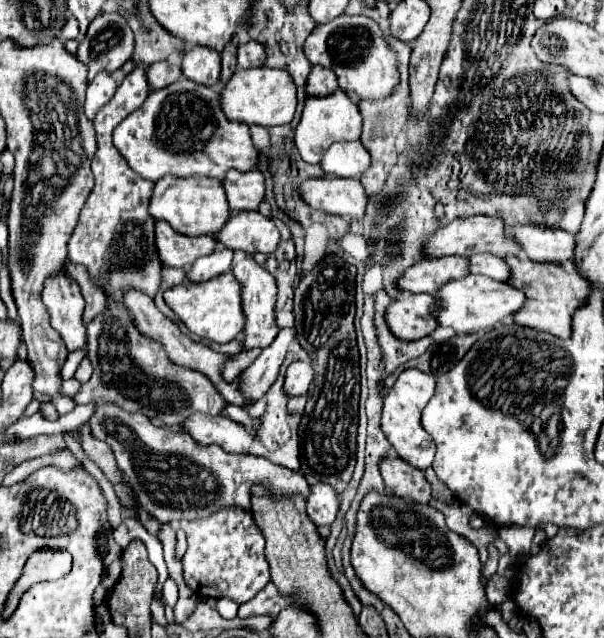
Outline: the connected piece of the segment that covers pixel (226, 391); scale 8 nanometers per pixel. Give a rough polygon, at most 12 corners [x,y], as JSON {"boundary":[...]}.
{"boundary":[[125,293],[141,335],[175,365],[203,373],[227,403],[247,407],[239,377],[223,379],[231,355],[191,341],[151,297]]}

